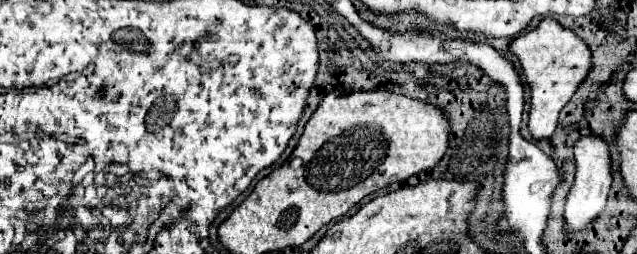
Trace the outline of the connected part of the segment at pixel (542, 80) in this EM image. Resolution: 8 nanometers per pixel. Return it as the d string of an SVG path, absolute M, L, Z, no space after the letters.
M544 18L540 24L514 38L508 46L508 52L514 54L520 62L520 68L526 76L530 88L530 112L528 112L528 130L536 140L550 138L556 130L556 120L564 104L572 98L578 84L586 78L592 60L588 46L570 30L562 28L554 18Z

